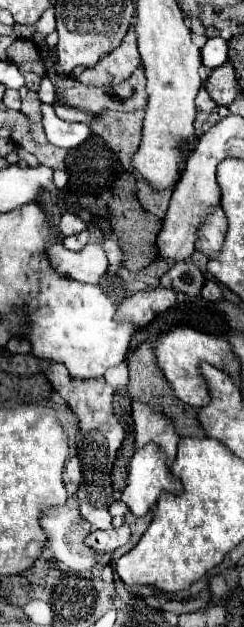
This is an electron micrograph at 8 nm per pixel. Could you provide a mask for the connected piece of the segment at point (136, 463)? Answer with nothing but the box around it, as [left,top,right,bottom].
[120,442,182,516]

